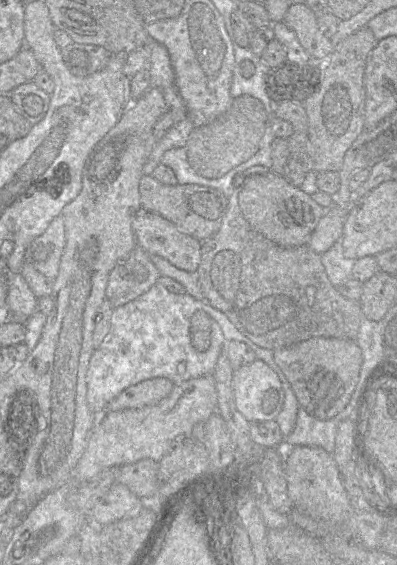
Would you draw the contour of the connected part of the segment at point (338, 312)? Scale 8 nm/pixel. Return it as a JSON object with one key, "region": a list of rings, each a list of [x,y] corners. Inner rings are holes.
{"region":[[[255,165],[252,166],[234,176],[234,191],[229,197],[227,203],[227,210],[224,215],[222,224],[219,230],[207,240],[201,243],[201,260],[195,275],[200,284],[203,295],[205,296],[205,302],[207,302],[213,308],[216,308],[223,312],[232,324],[247,338],[249,338],[256,345],[270,349],[279,350],[286,348],[302,341],[308,340],[313,337],[325,337],[325,338],[343,338],[356,340],[356,336],[359,331],[359,327],[363,318],[363,311],[359,301],[353,301],[344,297],[337,288],[330,282],[325,268],[321,262],[321,256],[310,249],[308,245],[299,246],[295,248],[285,248],[278,246],[272,241],[265,238],[262,234],[257,232],[245,219],[239,206],[239,193],[244,183],[254,175],[262,175],[268,172],[264,166]]]}

